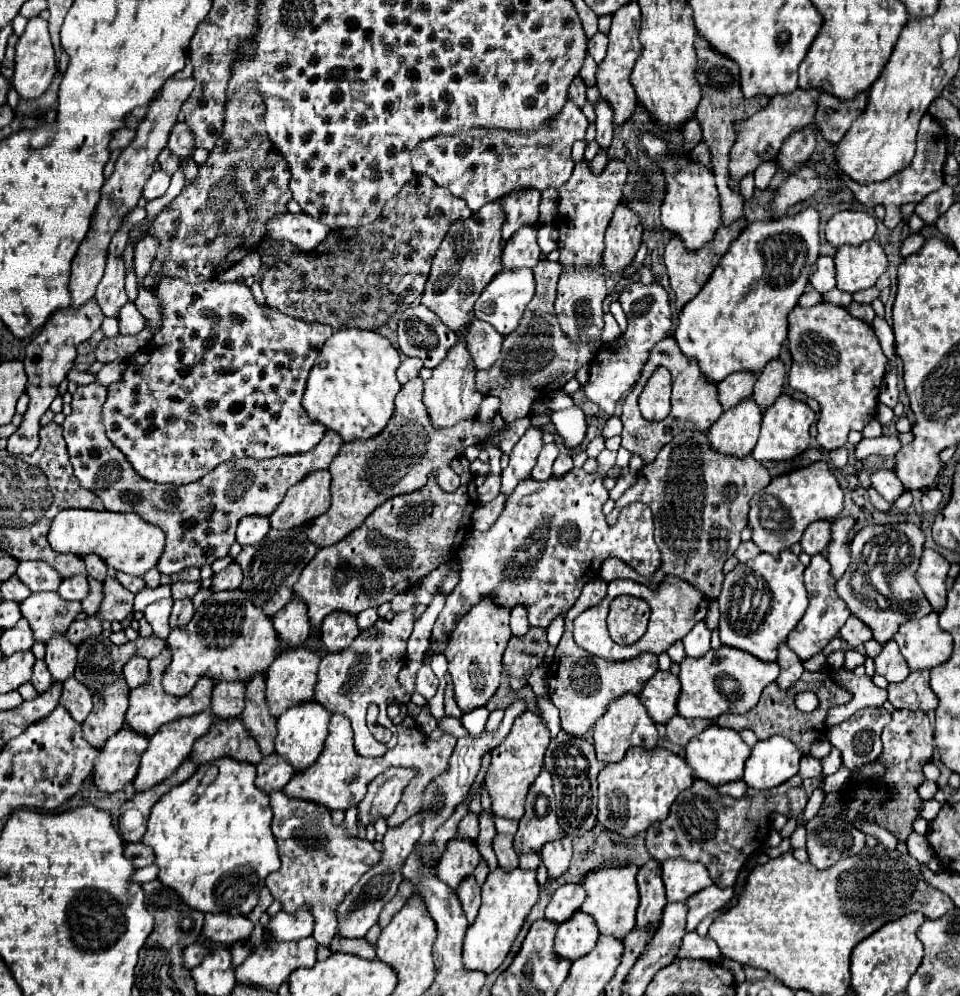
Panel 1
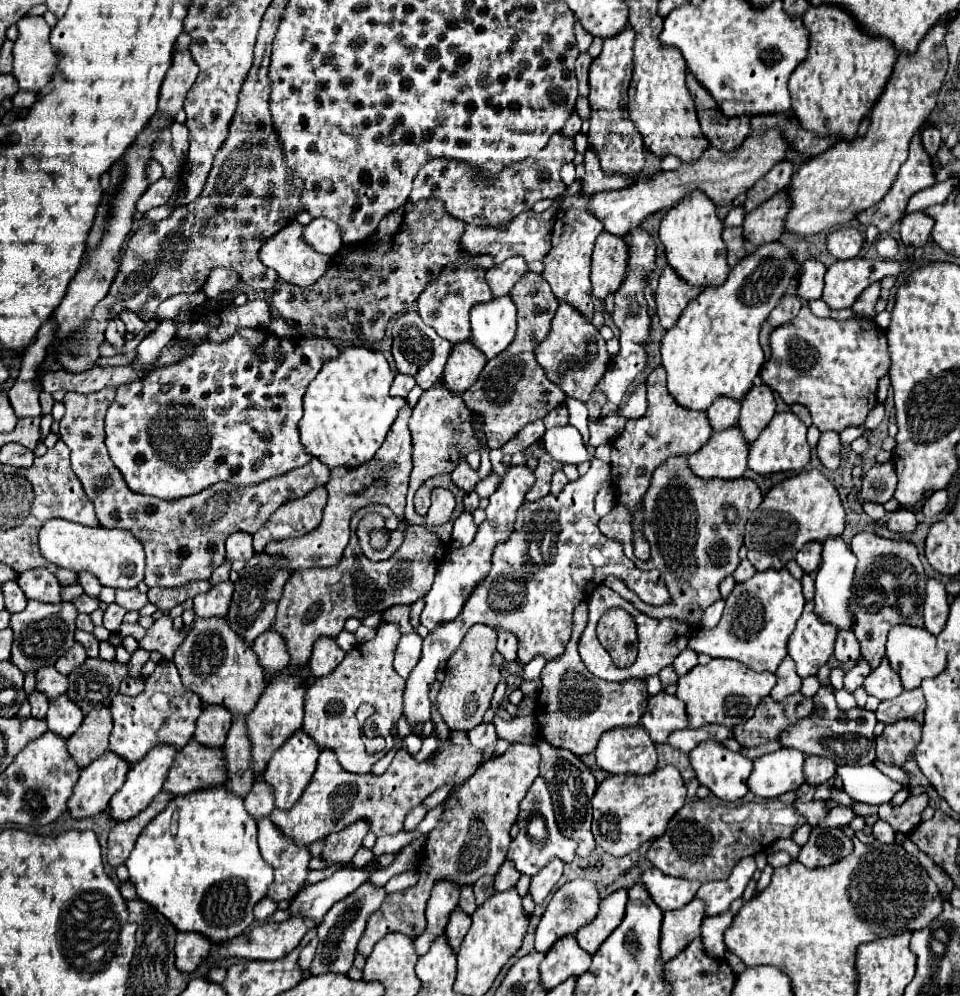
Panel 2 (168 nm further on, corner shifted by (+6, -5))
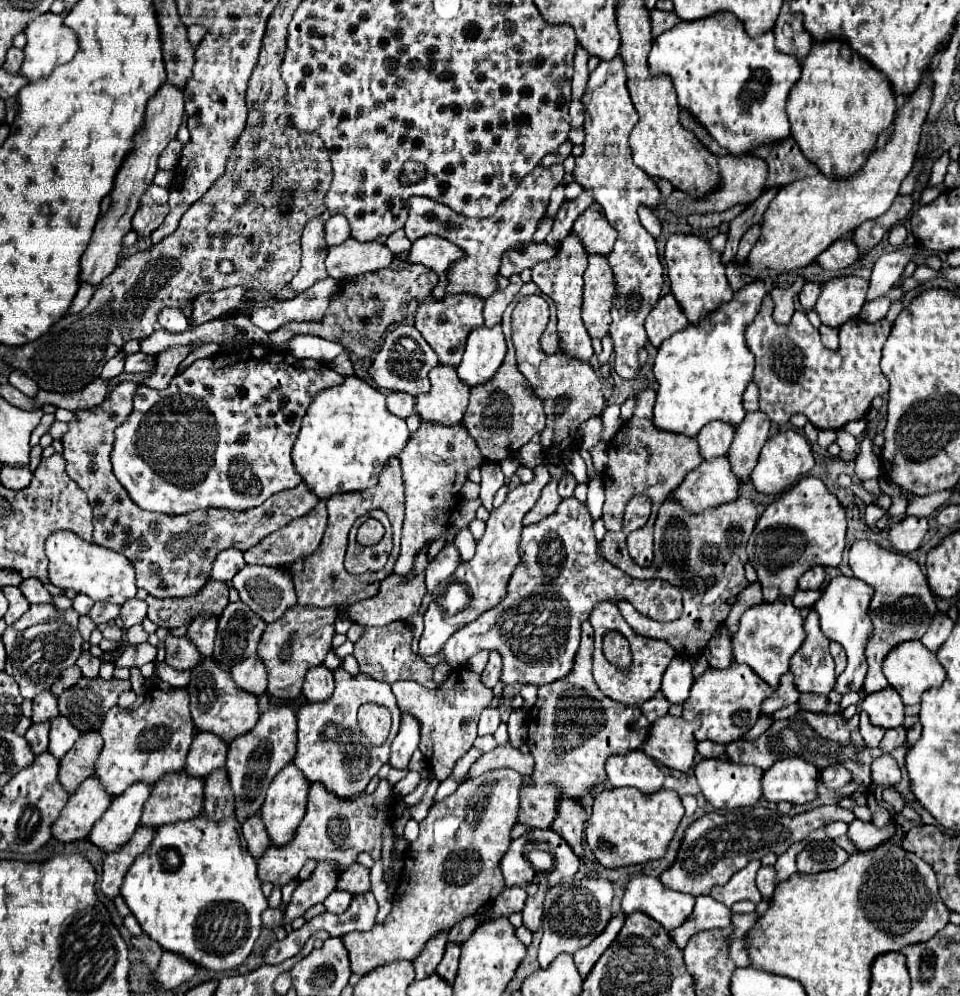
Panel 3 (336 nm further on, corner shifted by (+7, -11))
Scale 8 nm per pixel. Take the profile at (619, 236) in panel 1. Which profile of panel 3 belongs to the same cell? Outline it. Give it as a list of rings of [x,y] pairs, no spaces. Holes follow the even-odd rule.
[[[591,255],[585,271],[583,323],[591,339],[601,339],[609,331],[611,303],[615,295],[615,275],[605,255]]]

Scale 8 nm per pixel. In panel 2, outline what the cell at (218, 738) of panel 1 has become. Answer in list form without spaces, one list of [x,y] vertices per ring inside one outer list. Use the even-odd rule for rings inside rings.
[[[190,741],[180,753],[176,753],[162,791],[180,797],[220,785],[224,785],[222,749],[200,749],[196,741]]]

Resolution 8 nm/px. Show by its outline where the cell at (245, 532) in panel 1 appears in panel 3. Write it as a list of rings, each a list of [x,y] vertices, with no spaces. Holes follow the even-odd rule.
[[[233,547],[227,551],[221,551],[213,563],[213,571],[211,571],[211,579],[219,579],[219,581],[229,581],[233,579],[233,575],[237,571],[241,571],[245,567],[245,559],[241,551],[235,551]]]

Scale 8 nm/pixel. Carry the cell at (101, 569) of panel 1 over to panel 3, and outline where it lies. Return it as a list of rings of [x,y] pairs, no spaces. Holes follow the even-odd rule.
[[[77,595],[77,597],[73,599],[73,609],[75,609],[79,615],[87,615],[91,607],[93,607],[93,599],[87,599],[87,595]]]

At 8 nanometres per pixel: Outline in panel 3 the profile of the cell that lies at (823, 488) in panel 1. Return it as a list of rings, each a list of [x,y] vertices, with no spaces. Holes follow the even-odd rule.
[[[803,477],[777,501],[767,505],[747,545],[749,563],[755,567],[763,587],[763,599],[775,601],[781,595],[793,597],[797,579],[813,565],[837,567],[845,549],[845,531],[845,509],[817,477]]]

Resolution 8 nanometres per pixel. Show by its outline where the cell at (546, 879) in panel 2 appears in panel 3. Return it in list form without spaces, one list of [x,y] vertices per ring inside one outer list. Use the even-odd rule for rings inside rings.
[[[543,883],[543,885],[539,885],[535,895],[527,897],[527,903],[523,907],[523,925],[527,925],[531,931],[535,931],[541,925],[543,901],[545,901],[547,891],[549,891],[549,883]]]

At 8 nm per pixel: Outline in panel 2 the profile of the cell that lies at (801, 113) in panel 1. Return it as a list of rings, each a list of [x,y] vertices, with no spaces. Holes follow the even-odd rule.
[[[768,129],[762,135],[750,135],[744,139],[740,149],[732,153],[722,153],[714,147],[704,151],[704,157],[694,163],[682,163],[676,171],[668,173],[656,173],[652,177],[640,177],[638,183],[634,183],[628,189],[616,189],[616,191],[600,191],[594,193],[586,205],[588,213],[592,213],[596,219],[602,221],[604,231],[624,237],[632,225],[642,223],[648,215],[660,211],[660,209],[672,209],[676,207],[684,197],[688,197],[694,189],[700,189],[716,207],[732,205],[734,197],[740,193],[746,193],[758,179],[762,179],[776,163],[786,159],[788,143],[782,139],[782,133],[778,129]]]

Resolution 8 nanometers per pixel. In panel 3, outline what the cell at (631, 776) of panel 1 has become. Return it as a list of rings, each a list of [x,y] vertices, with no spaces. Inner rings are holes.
[[[635,787],[603,789],[597,793],[593,811],[587,821],[585,843],[595,853],[597,861],[609,869],[661,859],[675,835],[683,813],[681,799],[675,791],[659,789],[647,795]]]

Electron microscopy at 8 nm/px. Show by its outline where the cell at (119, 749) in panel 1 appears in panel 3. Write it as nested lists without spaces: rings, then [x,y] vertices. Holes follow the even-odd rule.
[[[85,779],[75,793],[71,793],[59,819],[53,823],[53,837],[59,841],[85,839],[97,819],[111,805],[111,795],[99,787],[99,779]]]

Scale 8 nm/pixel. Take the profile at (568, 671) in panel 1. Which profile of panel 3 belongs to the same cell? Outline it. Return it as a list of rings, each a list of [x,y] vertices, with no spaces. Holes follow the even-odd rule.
[[[589,621],[581,625],[581,645],[575,655],[575,667],[567,679],[557,679],[539,687],[539,697],[531,709],[527,745],[535,757],[533,787],[521,789],[519,823],[529,827],[551,827],[557,813],[557,797],[567,793],[581,799],[589,787],[605,781],[605,759],[609,755],[627,753],[639,749],[645,741],[647,729],[637,725],[641,719],[641,707],[623,707],[607,699],[591,677],[591,653],[593,653],[593,627]]]

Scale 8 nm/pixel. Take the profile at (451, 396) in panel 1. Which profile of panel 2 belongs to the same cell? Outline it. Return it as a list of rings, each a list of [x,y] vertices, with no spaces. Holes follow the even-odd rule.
[[[440,381],[424,391],[418,405],[410,417],[410,435],[412,435],[412,473],[410,473],[410,489],[408,489],[408,503],[406,503],[406,521],[412,525],[424,525],[424,517],[414,511],[412,497],[418,487],[436,475],[448,475],[456,469],[460,459],[470,451],[480,451],[480,441],[472,427],[472,413],[466,409],[462,397],[452,397]]]

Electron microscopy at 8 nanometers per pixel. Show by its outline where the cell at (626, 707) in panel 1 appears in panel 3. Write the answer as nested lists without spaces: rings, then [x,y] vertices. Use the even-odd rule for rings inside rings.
[[[641,749],[629,751],[627,755],[611,755],[611,759],[607,759],[605,771],[611,787],[633,785],[643,793],[659,791],[665,779],[659,765]]]

